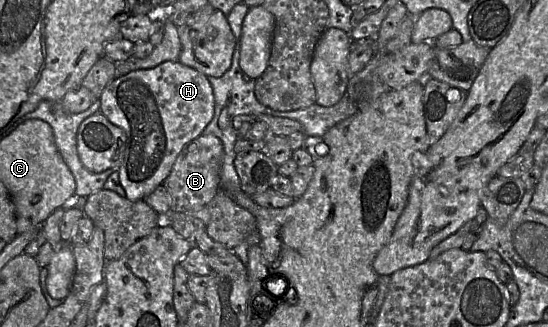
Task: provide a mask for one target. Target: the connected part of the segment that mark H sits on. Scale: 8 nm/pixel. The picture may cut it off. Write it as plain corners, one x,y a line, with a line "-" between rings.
165,61
150,69
129,72
114,78
100,96
100,112
127,136
124,158
118,167
121,185
130,201
143,200
169,176
183,148
202,135
214,116
214,94
206,75
178,61

